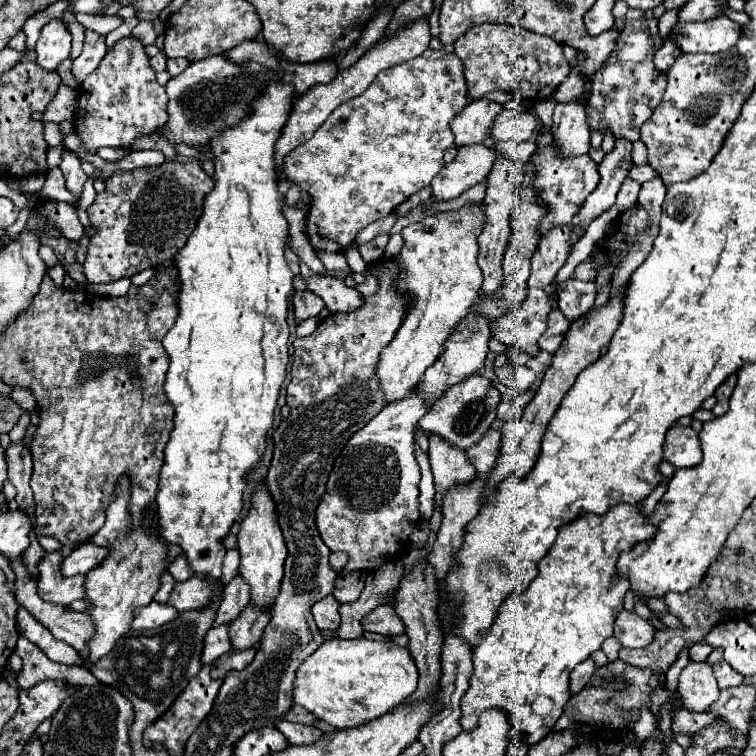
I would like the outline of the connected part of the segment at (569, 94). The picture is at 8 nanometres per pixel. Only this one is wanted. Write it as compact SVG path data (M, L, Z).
M571 63L571 73L567 77L565 83L561 83L555 91L555 101L571 101L575 97L583 97L583 83L579 81L579 75L581 75L581 69L577 63Z

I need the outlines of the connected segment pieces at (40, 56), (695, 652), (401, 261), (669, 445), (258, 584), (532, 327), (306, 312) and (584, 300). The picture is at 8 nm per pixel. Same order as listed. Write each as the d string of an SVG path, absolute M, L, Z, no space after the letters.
M51 19L43 29L37 41L37 63L43 69L55 71L57 65L69 57L71 51L71 33L61 19Z
M695 643L691 649L689 649L689 657L691 661L705 661L711 653L711 647L705 645L705 643Z
M483 201L467 203L457 211L429 215L401 231L405 243L395 259L399 267L399 279L395 285L397 293L407 299L407 309L401 327L389 347L381 353L375 367L387 405L405 399L417 387L427 367L439 359L447 339L455 333L471 305L479 299L483 271L477 265L477 237L481 229Z
M673 425L663 443L663 457L675 467L695 467L701 463L701 443L691 427Z
M261 485L253 493L253 507L249 509L249 515L243 519L241 531L237 537L239 537L239 553L241 553L239 575L251 587L251 603L255 603L255 607L267 607L267 611L271 611L271 607L275 603L273 599L279 595L287 547L283 541L281 529L277 525L275 503L273 503L269 491L265 489L265 485Z
M529 289L525 303L521 309L513 309L505 317L501 317L493 333L501 343L515 345L517 349L535 357L539 349L539 337L547 331L547 321L553 311L553 293L545 293L543 289Z
M297 291L293 295L293 307L295 307L295 317L303 321L309 317L317 317L321 309L325 309L325 303L311 291Z
M571 277L563 281L557 291L559 297L557 307L569 321L575 321L593 309L595 295L597 295L595 283L581 283L579 279Z

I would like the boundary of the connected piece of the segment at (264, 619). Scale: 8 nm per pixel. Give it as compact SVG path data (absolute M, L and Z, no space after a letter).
M247 605L239 619L235 619L229 627L229 639L231 649L245 651L251 649L255 643L261 643L263 629L269 623L269 615L261 609L255 609L253 605Z

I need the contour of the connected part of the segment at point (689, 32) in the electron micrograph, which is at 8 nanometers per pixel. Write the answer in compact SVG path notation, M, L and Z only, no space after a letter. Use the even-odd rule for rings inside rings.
M721 15L703 23L673 27L675 41L683 53L721 53L743 37L743 27Z

